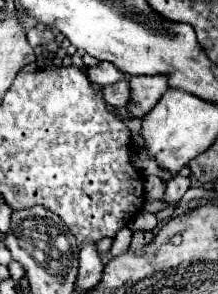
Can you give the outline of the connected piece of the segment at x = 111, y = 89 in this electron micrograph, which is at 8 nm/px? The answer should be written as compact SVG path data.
M123 79L123 81L117 81L115 85L109 85L109 87L103 87L103 99L117 107L117 109L123 109L129 105L129 97L131 97L131 89L129 89L129 81Z

